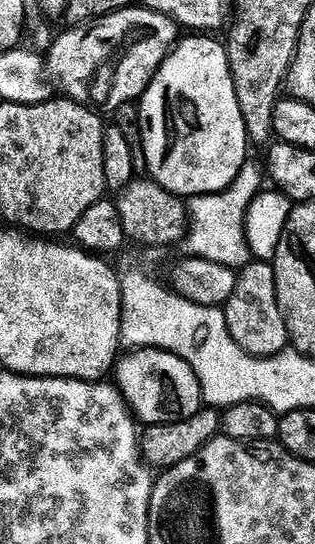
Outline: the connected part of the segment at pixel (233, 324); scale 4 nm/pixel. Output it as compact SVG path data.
M252 262L243 269L236 292L223 309L229 330L242 350L256 357L271 357L289 347L288 319L280 308L276 270L268 262Z

